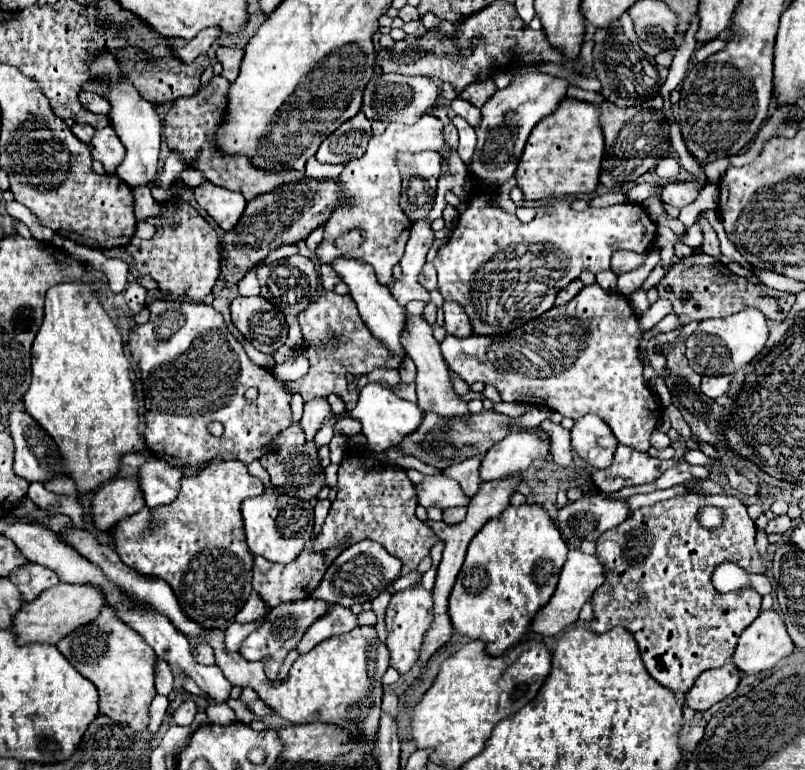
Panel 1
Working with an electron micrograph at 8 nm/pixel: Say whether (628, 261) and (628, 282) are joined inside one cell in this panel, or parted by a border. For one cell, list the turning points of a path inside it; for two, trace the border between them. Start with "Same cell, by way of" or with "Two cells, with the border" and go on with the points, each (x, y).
Two cells, with the border (618, 276), (622, 275), (624, 272), (637, 269), (637, 267), (640, 267), (643, 263), (646, 263), (647, 257), (652, 252), (659, 250)

